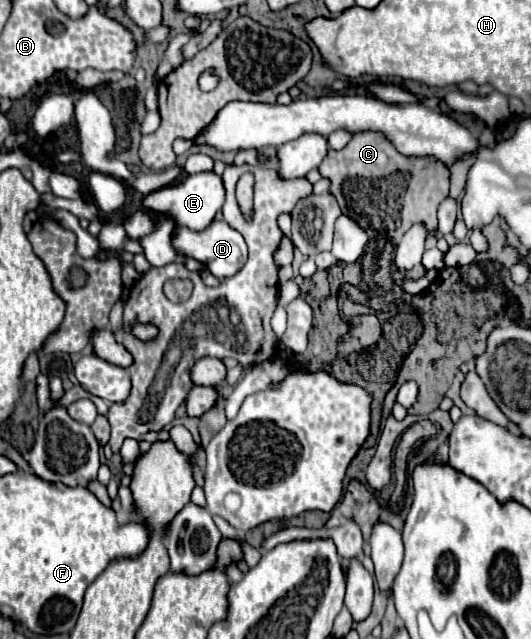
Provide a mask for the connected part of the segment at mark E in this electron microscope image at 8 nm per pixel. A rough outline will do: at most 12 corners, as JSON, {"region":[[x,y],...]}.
{"region":[[213,171],[147,195],[151,211],[203,231],[225,201]]}

